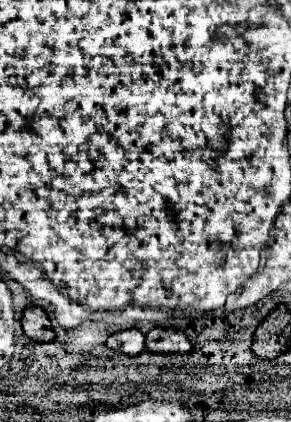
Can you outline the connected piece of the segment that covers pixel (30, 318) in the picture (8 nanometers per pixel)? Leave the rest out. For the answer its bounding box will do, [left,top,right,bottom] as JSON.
[21,306,55,342]

